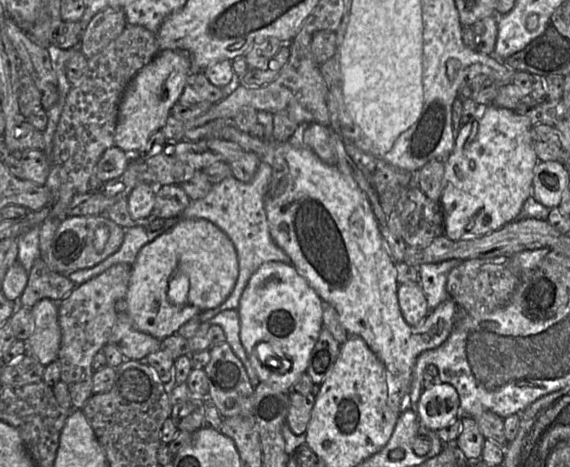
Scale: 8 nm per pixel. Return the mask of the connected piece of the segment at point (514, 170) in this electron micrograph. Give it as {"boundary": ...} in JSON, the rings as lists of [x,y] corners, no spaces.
{"boundary":[[[486,105],[483,115],[463,126],[455,137],[455,146],[445,159],[440,205],[444,216],[444,235],[450,240],[482,237],[512,222],[532,192],[533,169],[538,163],[532,146],[532,125],[514,110]]]}

